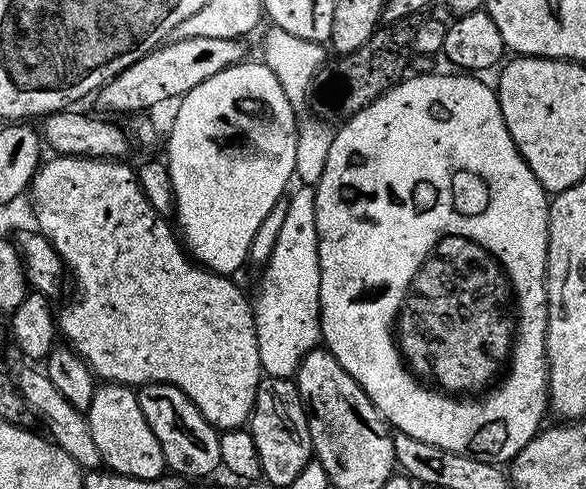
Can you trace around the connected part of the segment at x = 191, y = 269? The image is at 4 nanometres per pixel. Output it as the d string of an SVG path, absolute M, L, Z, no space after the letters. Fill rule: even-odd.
M52 156L52 161L44 160L36 170L29 186L29 196L35 207L39 232L46 234L52 246L60 255L64 266L75 276L75 289L79 292L79 301L71 301L57 313L57 329L62 340L83 356L85 363L91 368L96 378L107 383L142 387L151 383L165 383L185 391L185 395L195 404L197 411L205 415L205 419L217 431L242 429L251 420L253 403L257 399L257 387L265 374L261 367L261 351L257 343L255 330L255 310L249 297L246 297L230 276L213 273L196 263L185 252L180 238L167 224L163 217L150 206L144 191L139 186L136 170L119 159L100 159L98 157L64 157Z

